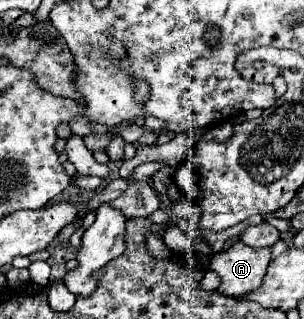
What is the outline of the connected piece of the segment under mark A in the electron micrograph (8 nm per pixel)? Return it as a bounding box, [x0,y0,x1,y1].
[211,242,269,298]

